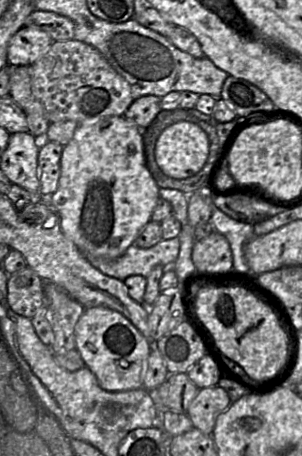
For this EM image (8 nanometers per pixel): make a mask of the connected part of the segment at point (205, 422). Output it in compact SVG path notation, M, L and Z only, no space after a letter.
M219 386L200 389L187 410L194 428L211 435L216 420L231 404L228 393Z

